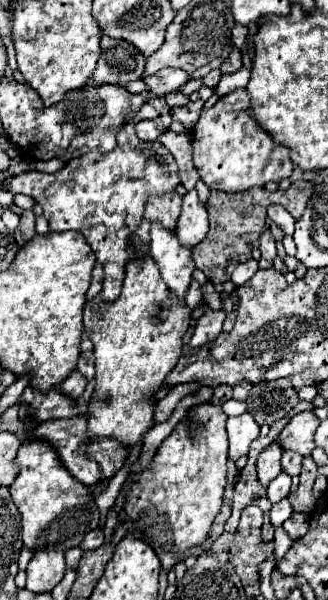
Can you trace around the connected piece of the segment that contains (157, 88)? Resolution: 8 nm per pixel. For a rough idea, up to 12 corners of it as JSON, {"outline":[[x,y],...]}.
{"outline":[[166,67],[144,77],[154,97],[178,91],[188,81],[182,69]]}

